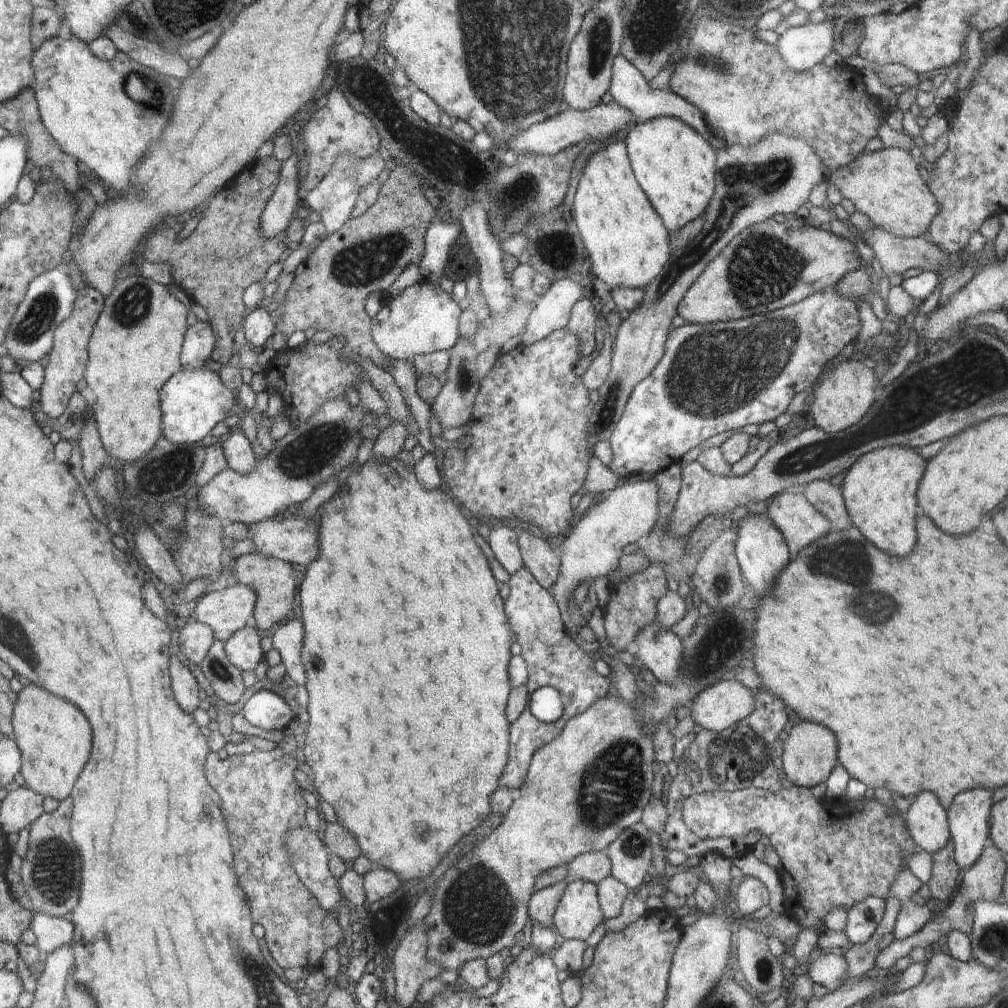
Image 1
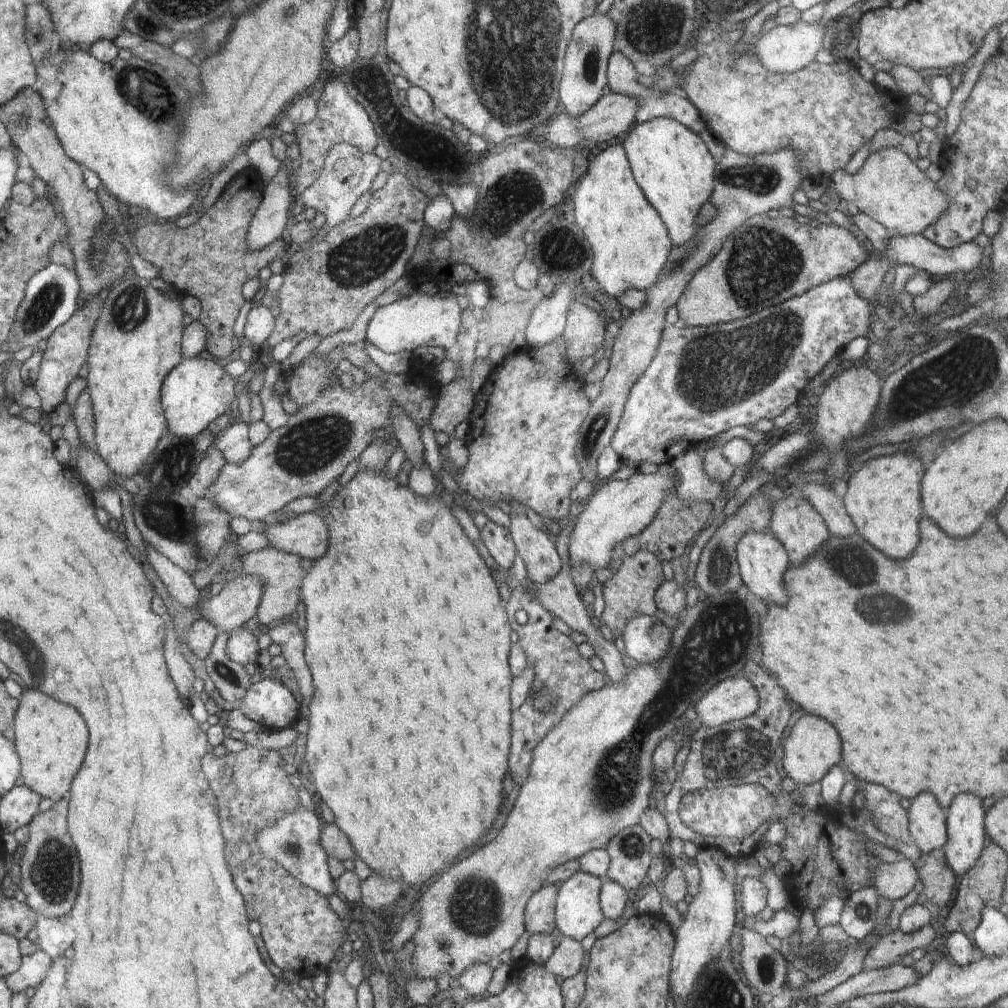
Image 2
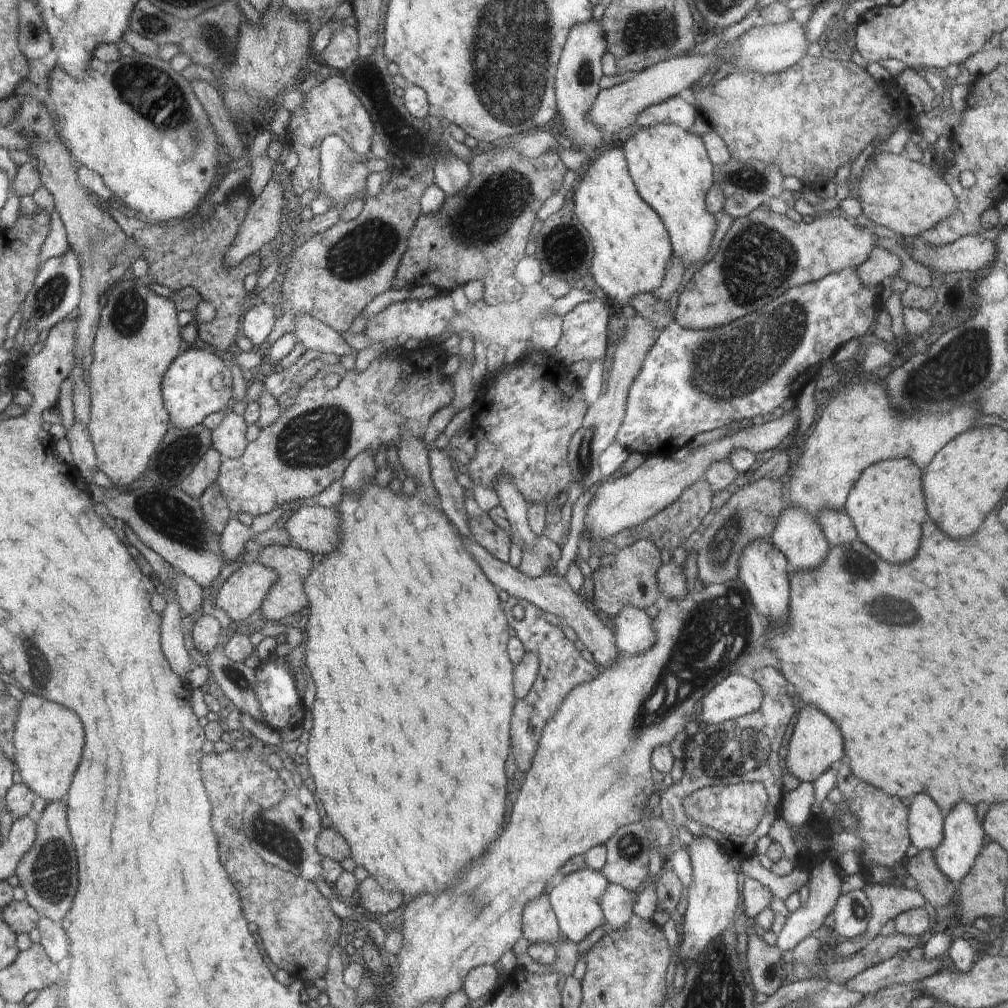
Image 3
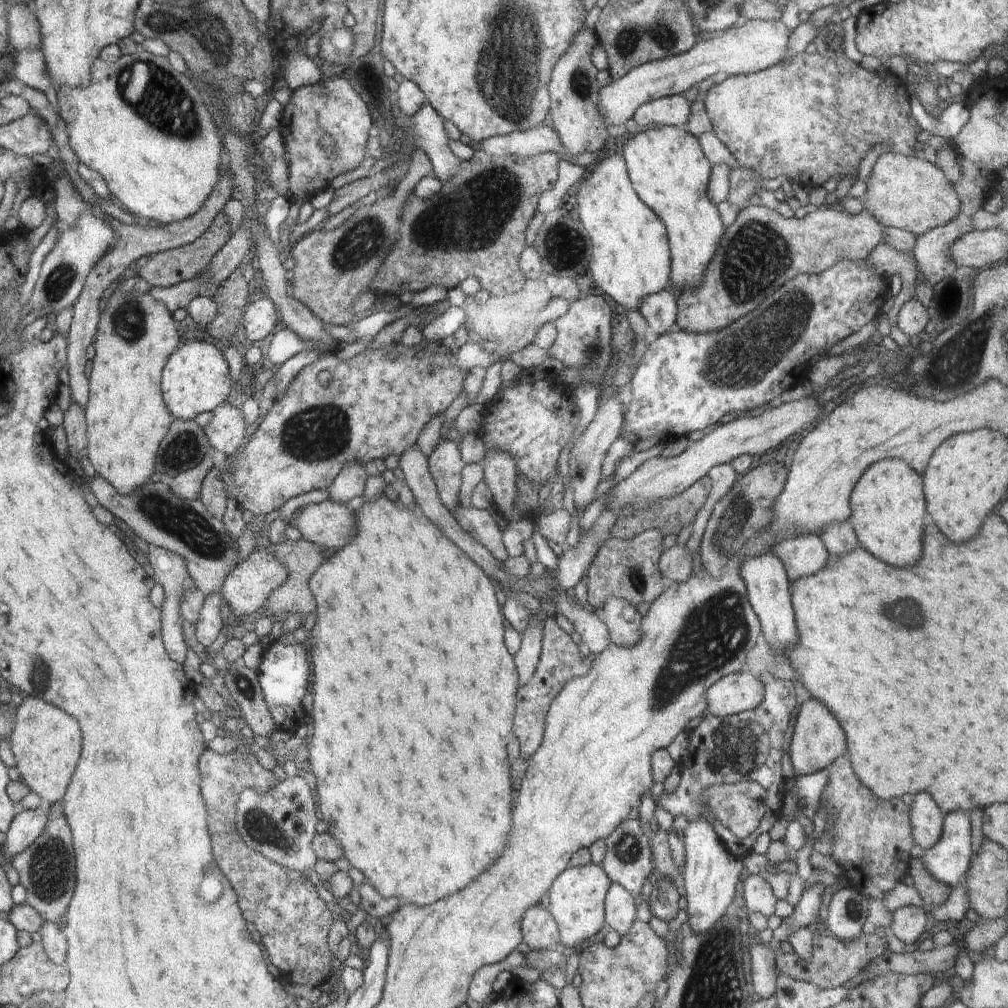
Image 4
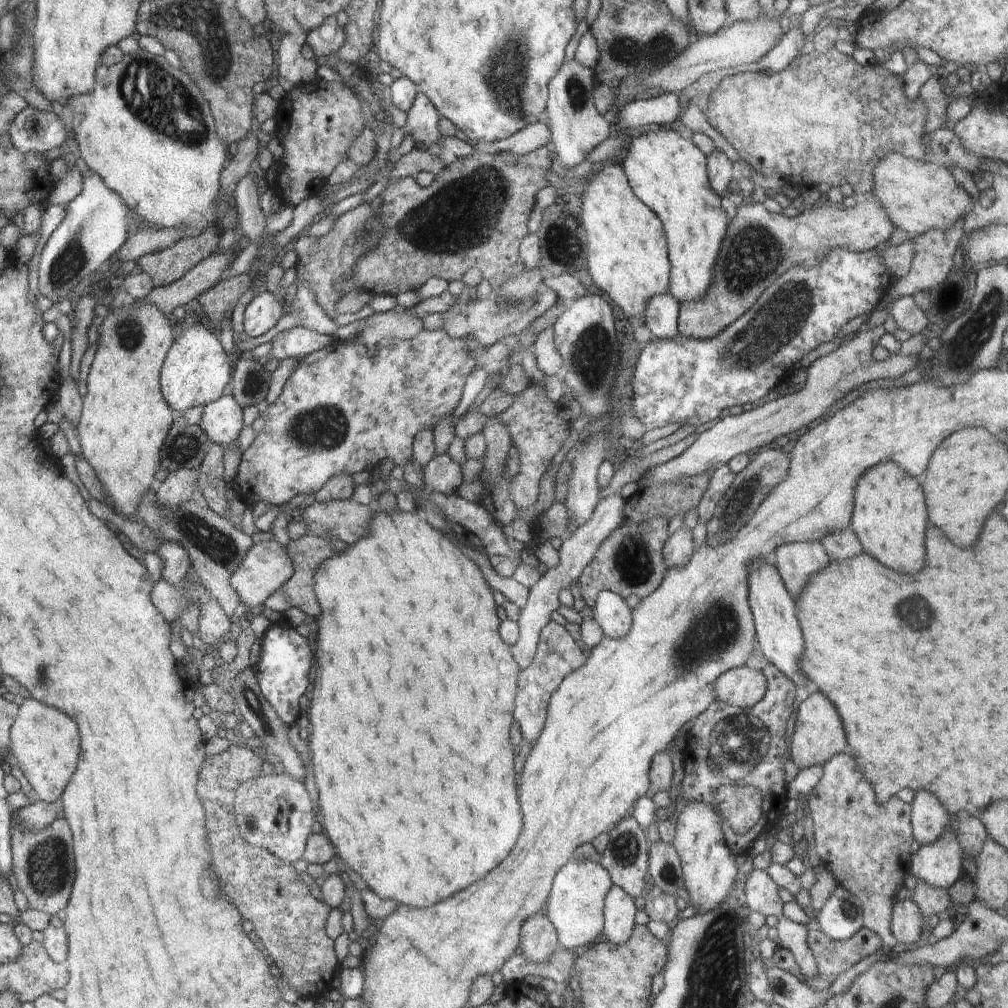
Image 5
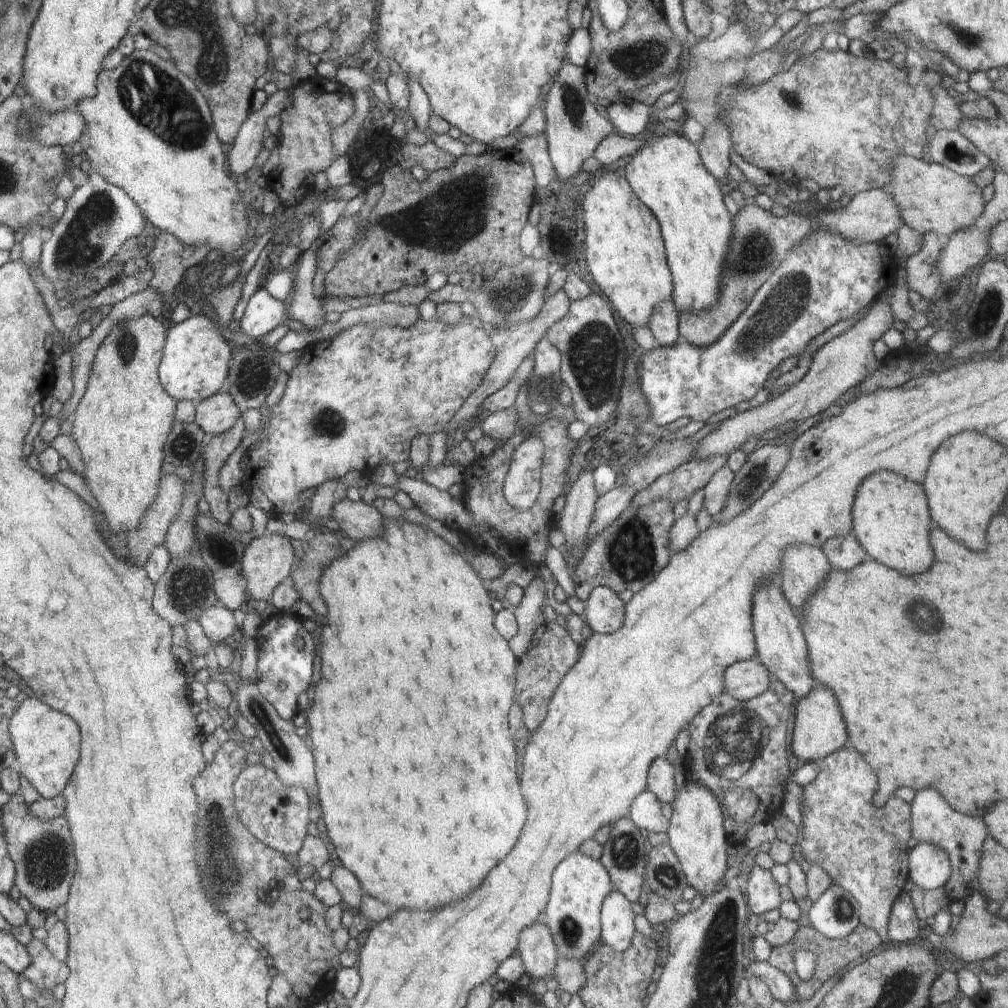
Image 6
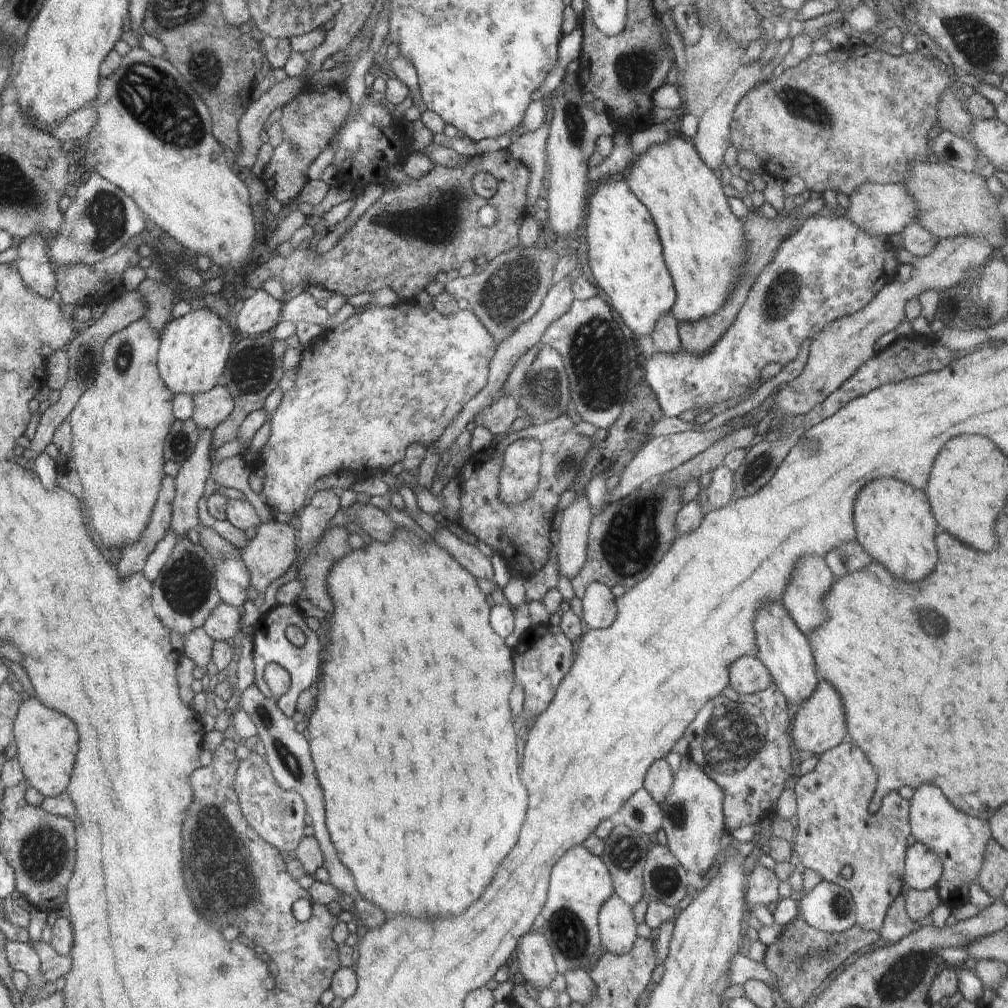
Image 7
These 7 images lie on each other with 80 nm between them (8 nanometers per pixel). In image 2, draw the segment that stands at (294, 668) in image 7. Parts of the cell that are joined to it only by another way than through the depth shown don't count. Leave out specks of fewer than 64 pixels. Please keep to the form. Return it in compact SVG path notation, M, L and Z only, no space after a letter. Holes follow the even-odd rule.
M271 678L251 684L240 702L246 718L270 731L292 727L298 718L298 705L292 693Z

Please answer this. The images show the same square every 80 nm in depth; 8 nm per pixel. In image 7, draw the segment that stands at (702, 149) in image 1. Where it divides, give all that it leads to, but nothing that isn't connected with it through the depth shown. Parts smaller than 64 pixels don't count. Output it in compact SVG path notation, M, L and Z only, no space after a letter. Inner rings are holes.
M680 136L649 146L625 172L625 181L648 209L656 225L676 291L671 313L678 322L697 321L713 315L727 301L746 254L742 223L730 210L725 187L714 171L704 164L695 146Z

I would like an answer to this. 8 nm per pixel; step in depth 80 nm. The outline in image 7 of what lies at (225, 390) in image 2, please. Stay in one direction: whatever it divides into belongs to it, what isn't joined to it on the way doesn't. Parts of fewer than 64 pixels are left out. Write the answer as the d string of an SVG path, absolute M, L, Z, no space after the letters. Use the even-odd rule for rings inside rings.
M207 309L191 310L182 317L173 318L162 331L161 352L158 353L158 370L161 370L161 378L176 394L182 393L193 397L195 394L208 392L219 384L222 373L225 372L231 353L230 346L232 332L228 324L214 312L208 312Z

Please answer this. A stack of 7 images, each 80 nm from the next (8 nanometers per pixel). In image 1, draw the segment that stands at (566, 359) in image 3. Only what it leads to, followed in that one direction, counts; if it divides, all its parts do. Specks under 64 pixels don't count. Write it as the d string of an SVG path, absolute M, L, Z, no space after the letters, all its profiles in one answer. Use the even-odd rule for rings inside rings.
M582 298L575 302L566 327L579 338L582 357L590 355L595 350L594 334L596 334L597 326L597 314L591 300Z

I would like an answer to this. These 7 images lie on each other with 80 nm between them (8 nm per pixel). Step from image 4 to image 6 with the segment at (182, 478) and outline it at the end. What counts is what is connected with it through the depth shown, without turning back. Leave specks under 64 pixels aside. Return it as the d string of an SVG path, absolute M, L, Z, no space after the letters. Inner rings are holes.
M167 474L158 486L158 496L145 514L145 521L138 530L128 532L130 562L145 566L151 553L158 546L164 545L168 528L182 506L184 480L176 474Z

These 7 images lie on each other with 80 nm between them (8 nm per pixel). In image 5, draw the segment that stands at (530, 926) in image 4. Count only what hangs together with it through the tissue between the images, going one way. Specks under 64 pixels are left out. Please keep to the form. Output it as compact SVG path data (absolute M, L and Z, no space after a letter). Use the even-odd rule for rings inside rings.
M544 911L530 916L521 927L522 955L530 959L530 962L551 961L552 954L557 950L559 942L556 930Z

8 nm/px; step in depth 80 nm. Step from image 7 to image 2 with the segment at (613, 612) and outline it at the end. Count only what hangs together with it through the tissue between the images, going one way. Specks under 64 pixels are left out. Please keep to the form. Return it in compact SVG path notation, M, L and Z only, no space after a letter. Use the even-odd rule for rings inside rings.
M637 615L625 626L620 648L639 664L657 665L671 647L672 630L650 615Z

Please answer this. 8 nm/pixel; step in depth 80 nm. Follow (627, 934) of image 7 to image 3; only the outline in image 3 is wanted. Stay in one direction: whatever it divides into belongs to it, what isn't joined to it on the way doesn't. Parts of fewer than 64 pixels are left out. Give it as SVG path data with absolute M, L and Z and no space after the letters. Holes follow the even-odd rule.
M608 883L599 903L604 913L604 922L610 929L623 927L634 915L630 892L619 884Z

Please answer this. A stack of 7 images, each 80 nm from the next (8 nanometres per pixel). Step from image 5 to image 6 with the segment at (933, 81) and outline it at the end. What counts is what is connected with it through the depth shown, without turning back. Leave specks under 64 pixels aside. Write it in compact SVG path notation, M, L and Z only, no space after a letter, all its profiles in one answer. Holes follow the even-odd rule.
M941 83L932 88L932 98L934 98L934 108L930 120L931 126L936 129L958 130L960 120L964 118L958 101L950 96Z

